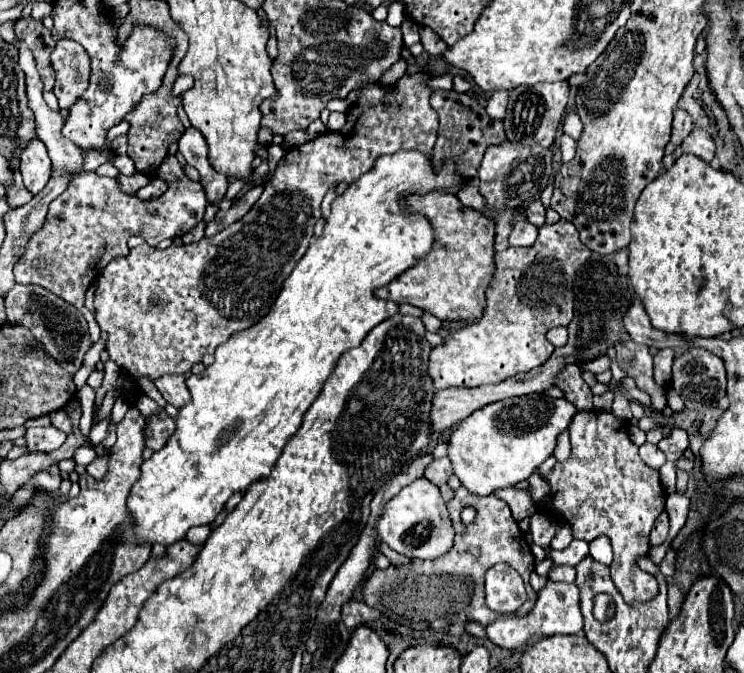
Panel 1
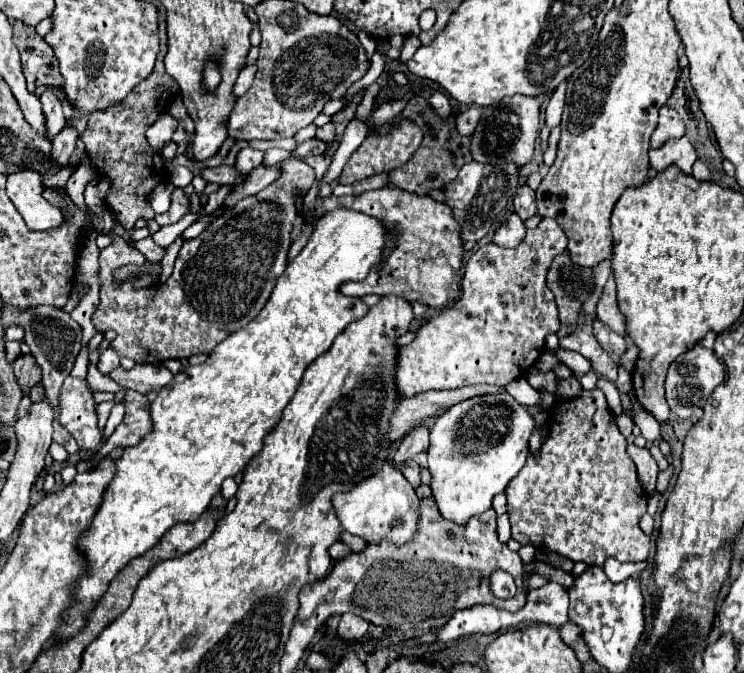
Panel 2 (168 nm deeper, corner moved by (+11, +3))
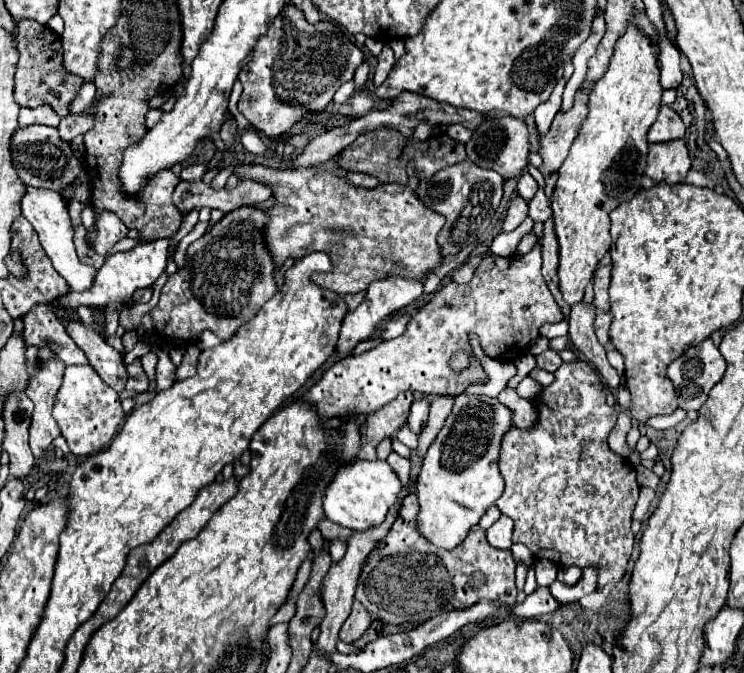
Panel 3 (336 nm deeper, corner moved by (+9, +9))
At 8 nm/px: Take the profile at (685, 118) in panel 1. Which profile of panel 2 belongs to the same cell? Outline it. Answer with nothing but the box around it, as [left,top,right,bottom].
[650,106,684,148]

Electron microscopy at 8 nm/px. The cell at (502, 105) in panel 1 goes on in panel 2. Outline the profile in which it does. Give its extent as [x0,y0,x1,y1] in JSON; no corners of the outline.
[456,108,482,136]

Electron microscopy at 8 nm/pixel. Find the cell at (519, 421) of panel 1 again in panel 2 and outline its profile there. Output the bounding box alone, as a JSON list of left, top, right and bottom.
[428,392,534,524]

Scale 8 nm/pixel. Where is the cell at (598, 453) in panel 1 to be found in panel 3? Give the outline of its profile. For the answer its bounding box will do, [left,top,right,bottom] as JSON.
[496,360,640,586]

